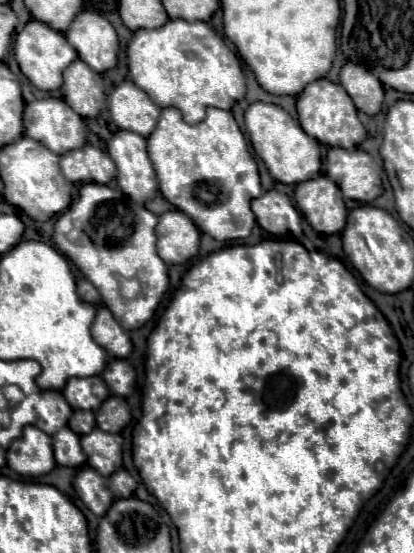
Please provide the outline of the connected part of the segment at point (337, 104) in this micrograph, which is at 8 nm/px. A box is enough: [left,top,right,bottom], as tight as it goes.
[296,78,366,148]

